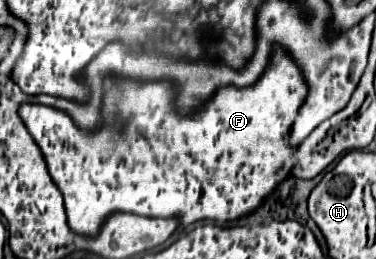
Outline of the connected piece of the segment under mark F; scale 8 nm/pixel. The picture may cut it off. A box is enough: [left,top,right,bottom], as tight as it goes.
[20,46,308,236]

